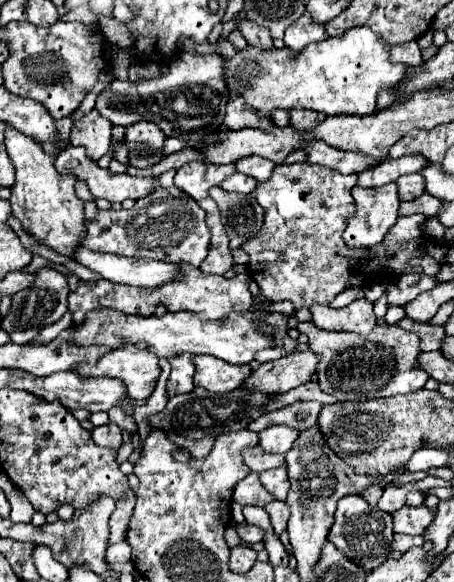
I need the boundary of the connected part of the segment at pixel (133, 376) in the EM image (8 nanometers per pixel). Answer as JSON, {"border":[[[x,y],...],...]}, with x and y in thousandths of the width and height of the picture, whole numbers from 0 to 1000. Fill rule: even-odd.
{"border":[[[278,591],[260,601],[242,601],[211,625],[172,625],[163,639],[185,649],[256,649],[278,663],[282,684],[308,691],[335,677],[339,656],[352,646],[352,625],[348,612],[335,612],[317,591]]]}

